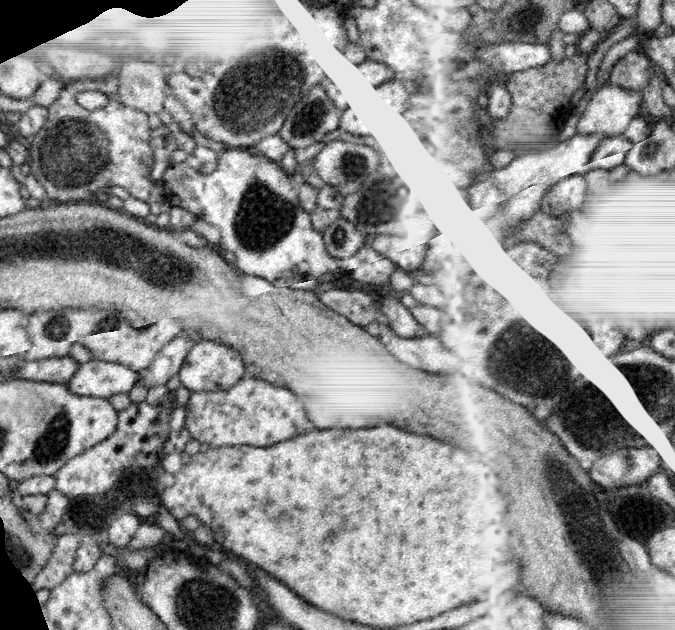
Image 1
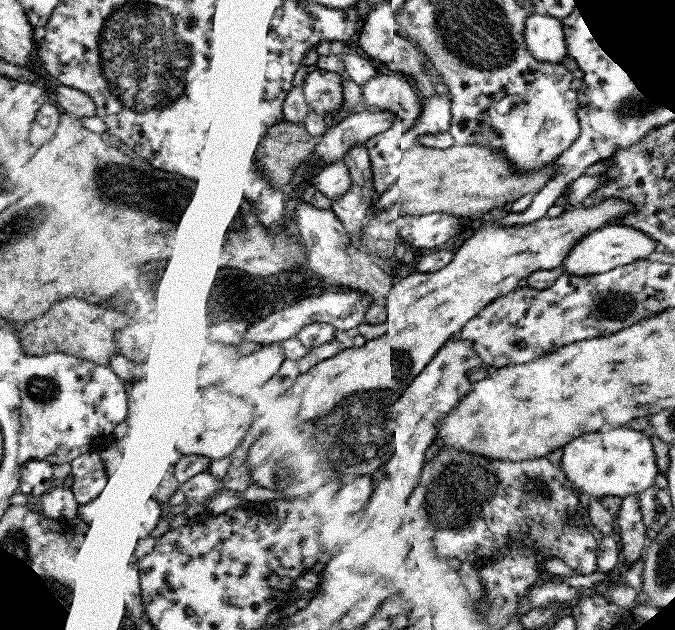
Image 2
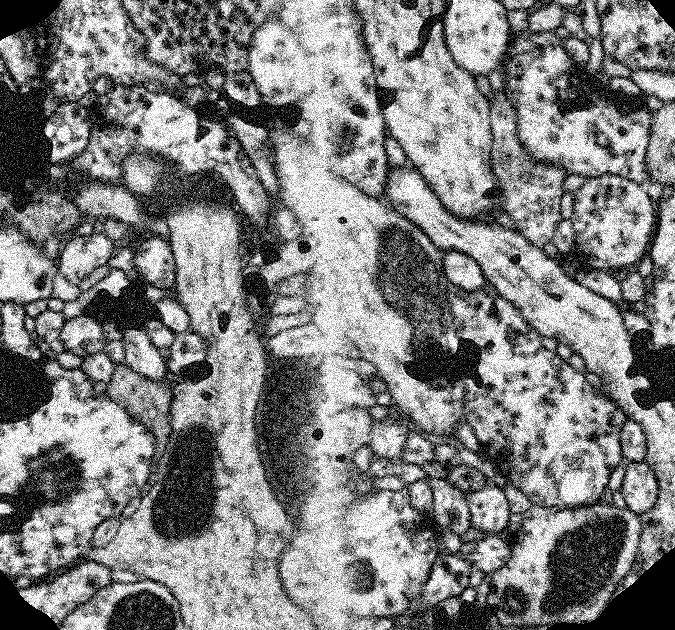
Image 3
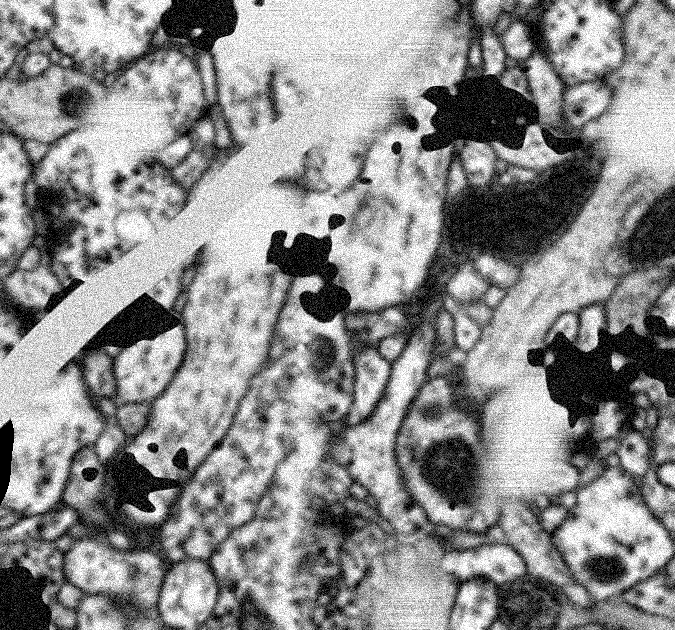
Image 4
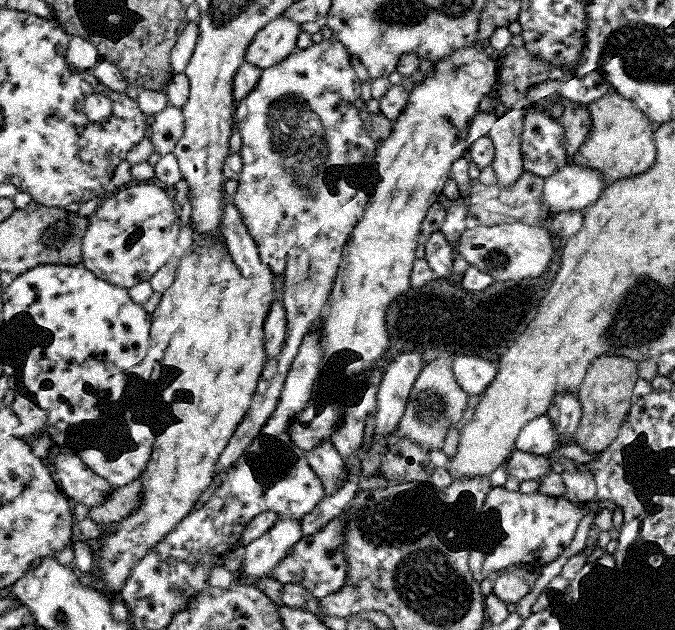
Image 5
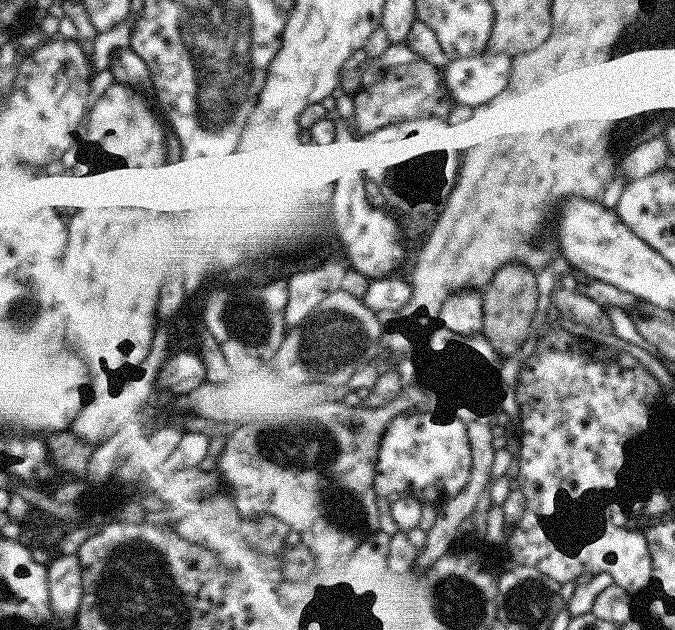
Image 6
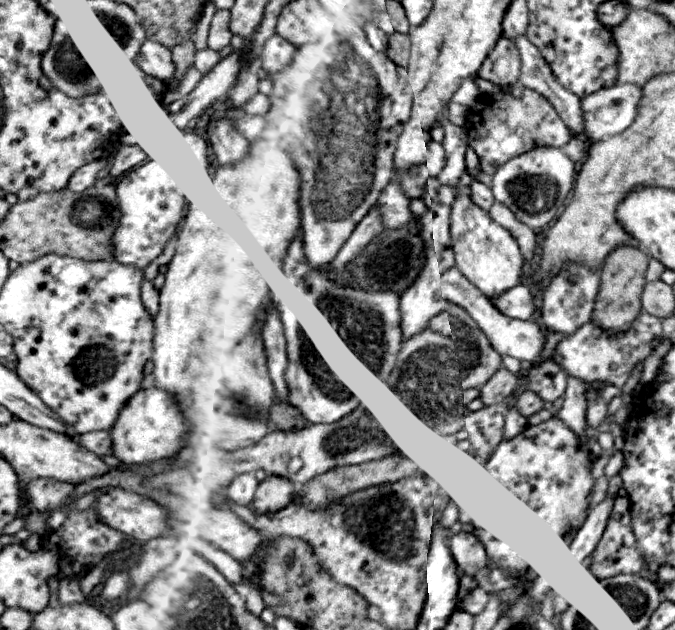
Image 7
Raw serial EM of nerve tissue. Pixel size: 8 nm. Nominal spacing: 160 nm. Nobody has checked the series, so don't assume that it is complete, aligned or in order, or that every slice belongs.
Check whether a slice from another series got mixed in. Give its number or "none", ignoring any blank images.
1

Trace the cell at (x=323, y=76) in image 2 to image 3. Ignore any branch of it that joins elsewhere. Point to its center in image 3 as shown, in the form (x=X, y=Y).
(x=82, y=334)

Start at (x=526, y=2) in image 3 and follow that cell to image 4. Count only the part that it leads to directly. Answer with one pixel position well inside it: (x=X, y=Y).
(x=99, y=370)

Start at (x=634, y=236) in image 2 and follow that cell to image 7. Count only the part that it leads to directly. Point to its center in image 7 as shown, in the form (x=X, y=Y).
(x=274, y=493)

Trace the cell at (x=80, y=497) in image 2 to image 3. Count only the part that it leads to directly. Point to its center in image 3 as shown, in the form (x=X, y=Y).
(x=449, y=512)

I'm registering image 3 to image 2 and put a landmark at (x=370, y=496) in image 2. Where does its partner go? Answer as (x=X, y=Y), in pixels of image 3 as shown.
(x=474, y=272)

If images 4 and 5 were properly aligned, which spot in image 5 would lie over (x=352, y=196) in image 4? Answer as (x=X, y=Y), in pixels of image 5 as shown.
(x=320, y=305)

